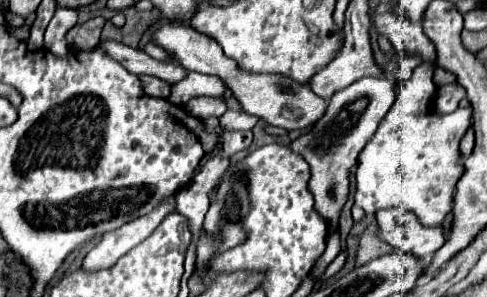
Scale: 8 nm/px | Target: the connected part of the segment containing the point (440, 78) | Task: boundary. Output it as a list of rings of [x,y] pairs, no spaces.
[[[437,67],[434,71],[433,82],[437,87],[440,87],[441,85],[453,83],[456,80],[457,80],[457,77],[455,74],[443,68]]]

